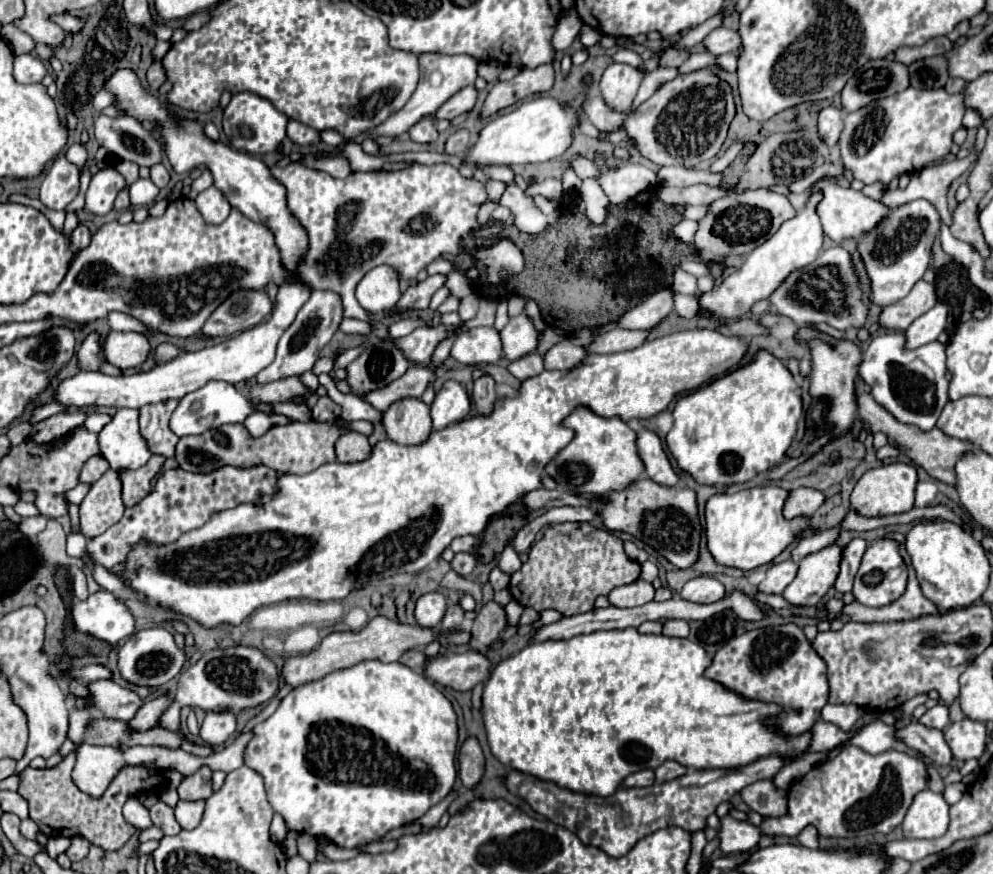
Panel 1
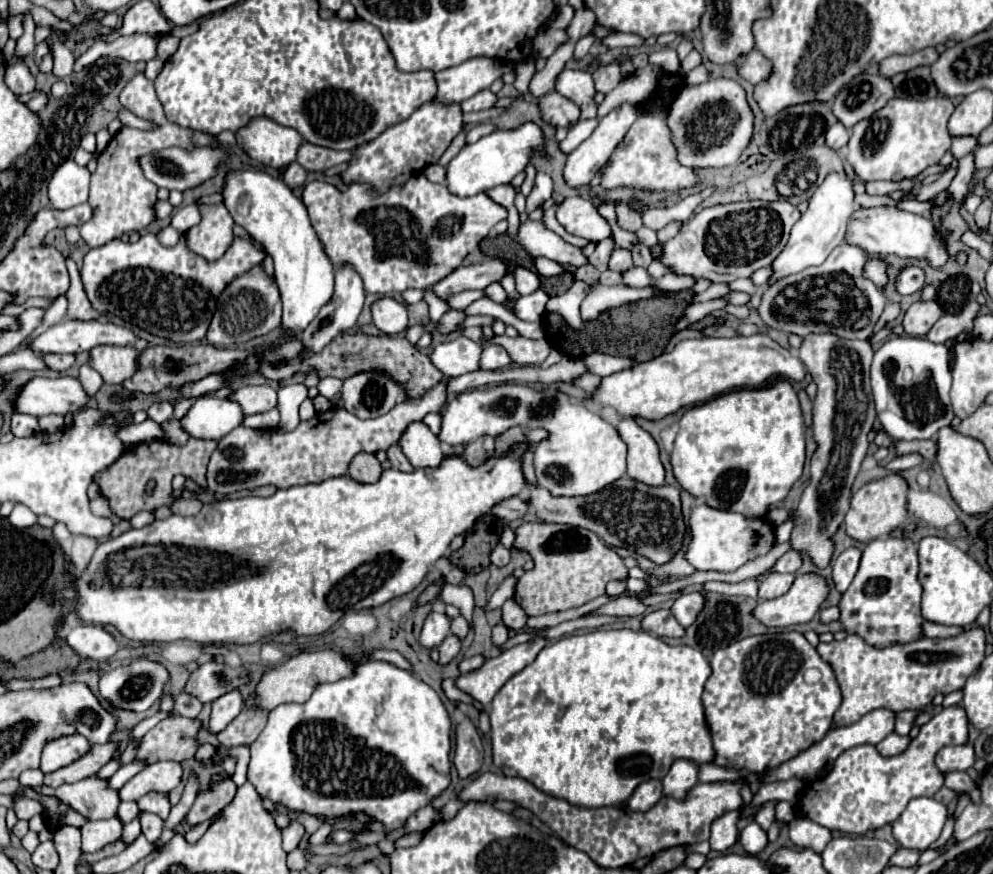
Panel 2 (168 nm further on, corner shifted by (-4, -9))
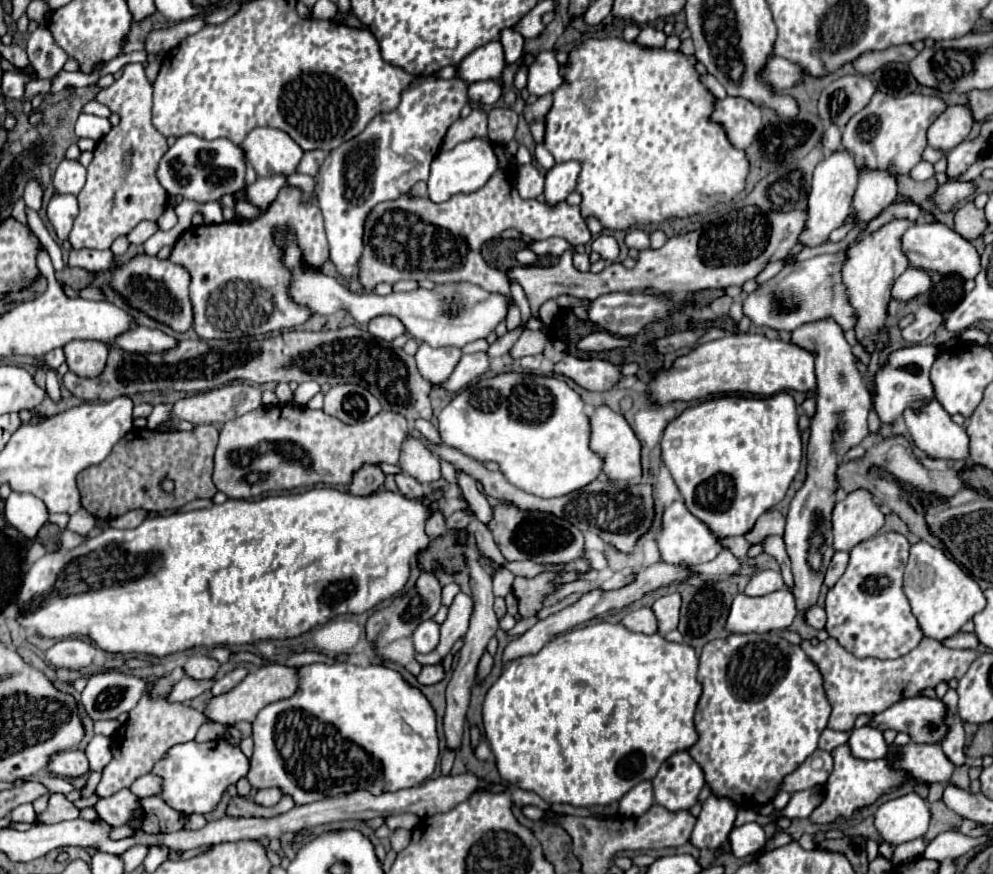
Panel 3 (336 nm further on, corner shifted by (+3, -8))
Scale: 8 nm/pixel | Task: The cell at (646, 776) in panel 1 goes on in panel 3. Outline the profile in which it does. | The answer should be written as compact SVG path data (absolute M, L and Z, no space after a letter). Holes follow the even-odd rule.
M642 780L636 784L622 800L620 800L620 814L626 818L638 818L650 810L654 804L654 794L652 794L652 782Z

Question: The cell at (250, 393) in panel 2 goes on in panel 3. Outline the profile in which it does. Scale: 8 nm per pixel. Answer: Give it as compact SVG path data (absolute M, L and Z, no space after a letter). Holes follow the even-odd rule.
M234 382L216 390L200 392L174 402L172 410L178 420L192 424L224 424L262 404L262 392L250 384Z

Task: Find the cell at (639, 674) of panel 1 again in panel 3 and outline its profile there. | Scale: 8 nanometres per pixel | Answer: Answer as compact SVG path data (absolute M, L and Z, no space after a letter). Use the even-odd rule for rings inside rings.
M596 622L588 624L584 628L568 630L554 640L550 640L538 654L522 656L512 660L500 678L490 686L484 706L482 706L482 720L484 720L484 732L490 742L490 748L496 756L496 766L504 782L518 786L522 790L538 794L542 800L550 804L572 804L572 806L606 806L612 802L618 802L630 788L634 788L638 782L652 780L660 768L660 764L670 758L674 752L688 750L696 740L696 728L694 728L694 710L698 704L698 698L702 694L702 686L696 680L698 672L698 656L692 646L668 642L664 636L656 634L636 634L626 630L622 624L610 624L610 622Z

